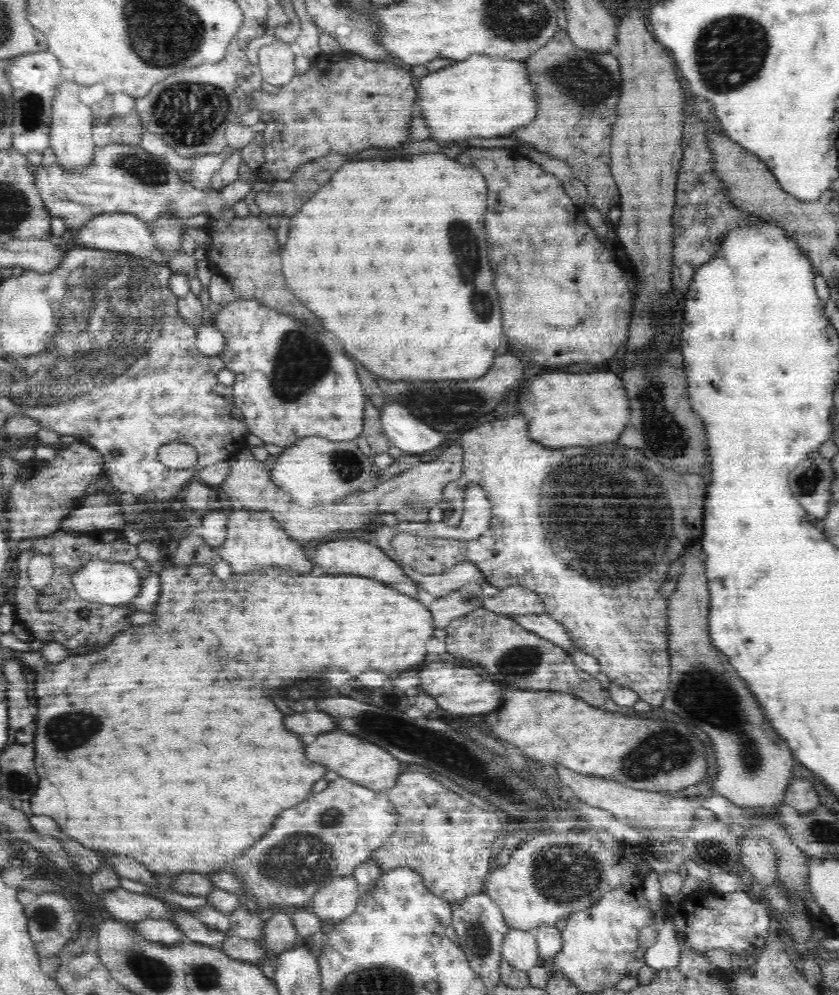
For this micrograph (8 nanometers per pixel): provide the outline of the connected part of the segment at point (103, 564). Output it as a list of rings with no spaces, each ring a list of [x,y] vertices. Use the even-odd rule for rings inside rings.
[[[113,560],[90,561],[70,577],[78,597],[109,606],[130,606],[143,580],[130,563]]]

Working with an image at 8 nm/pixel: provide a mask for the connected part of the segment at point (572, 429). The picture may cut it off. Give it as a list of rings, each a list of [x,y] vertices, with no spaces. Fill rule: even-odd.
[[[553,371],[536,376],[518,396],[518,412],[529,419],[529,438],[550,448],[618,441],[631,415],[628,394],[612,372]]]

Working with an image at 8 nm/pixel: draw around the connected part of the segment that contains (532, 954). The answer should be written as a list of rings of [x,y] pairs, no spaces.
[[[509,928],[504,938],[502,957],[524,973],[543,964],[539,959],[536,932],[537,928]]]

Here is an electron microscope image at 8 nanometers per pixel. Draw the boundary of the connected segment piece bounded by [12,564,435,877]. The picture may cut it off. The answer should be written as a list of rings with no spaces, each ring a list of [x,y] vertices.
[[[188,566],[188,568],[164,568],[159,574],[160,576],[160,600],[158,600],[158,606],[156,606],[156,616],[158,616],[158,622],[156,624],[150,624],[150,626],[136,626],[128,625],[125,630],[119,631],[104,648],[100,648],[100,652],[88,652],[88,654],[81,654],[80,651],[77,654],[67,654],[66,660],[60,662],[60,664],[46,664],[45,658],[39,653],[39,651],[29,652],[16,652],[12,656],[17,662],[19,662],[25,669],[34,668],[37,674],[36,677],[36,696],[38,696],[37,704],[37,715],[36,722],[33,726],[36,726],[36,734],[33,738],[35,755],[34,764],[36,768],[36,774],[42,782],[38,783],[38,790],[34,793],[32,798],[29,798],[30,810],[34,815],[50,816],[56,820],[56,824],[60,827],[60,830],[66,836],[77,840],[78,842],[85,845],[90,850],[100,850],[100,852],[112,852],[112,854],[126,854],[130,858],[134,858],[151,872],[164,876],[174,877],[176,874],[188,872],[188,873],[202,873],[208,875],[209,873],[216,873],[222,868],[222,862],[230,862],[230,858],[238,858],[244,852],[248,850],[254,842],[258,842],[262,838],[262,834],[266,834],[266,830],[270,830],[270,826],[274,824],[274,820],[280,816],[282,810],[286,808],[292,808],[299,802],[305,801],[306,798],[312,794],[313,784],[318,780],[324,778],[324,775],[328,771],[327,768],[318,762],[310,762],[309,758],[306,758],[304,754],[304,744],[298,740],[298,736],[290,734],[284,730],[282,726],[282,712],[266,698],[270,696],[270,692],[276,692],[278,688],[282,686],[288,686],[292,682],[296,682],[298,678],[304,678],[304,676],[312,676],[312,674],[318,674],[320,670],[324,668],[342,668],[346,672],[350,672],[352,676],[360,676],[362,672],[366,670],[380,670],[380,672],[400,672],[400,670],[406,670],[418,662],[422,662],[426,658],[426,642],[432,638],[434,634],[435,624],[433,623],[433,616],[429,611],[429,608],[425,608],[418,600],[408,597],[407,595],[401,594],[397,590],[394,590],[391,585],[386,585],[379,580],[374,578],[364,578],[362,575],[356,574],[326,574],[326,576],[312,576],[312,574],[294,574],[294,572],[286,572],[286,574],[280,574],[278,570],[266,570],[266,572],[252,572],[248,576],[232,576],[228,584],[224,584],[218,576],[210,574],[204,566]]]

